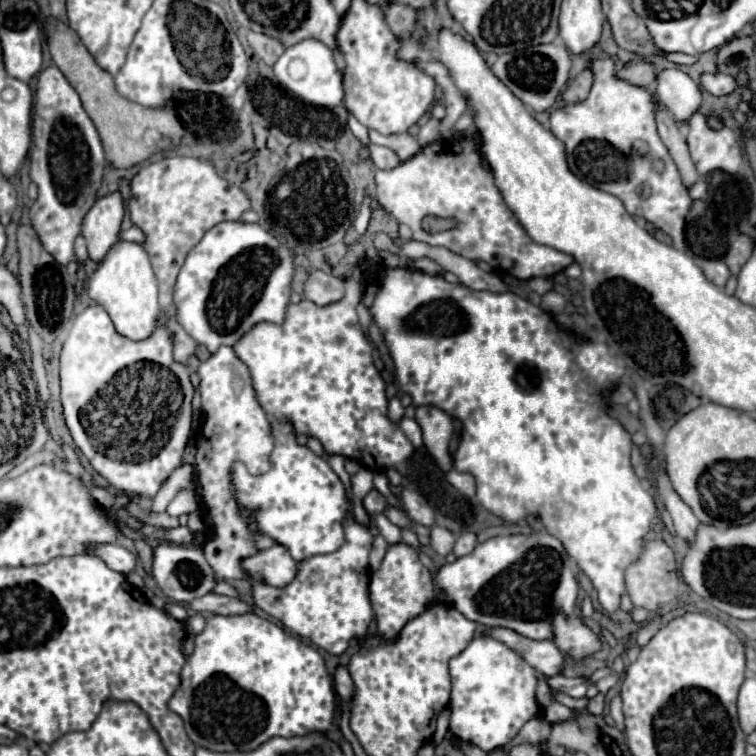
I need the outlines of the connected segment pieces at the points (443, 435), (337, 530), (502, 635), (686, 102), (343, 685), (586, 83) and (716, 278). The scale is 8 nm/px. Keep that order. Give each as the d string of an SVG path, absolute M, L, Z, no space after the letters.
M418 406L416 422L424 434L424 446L438 462L438 466L448 472L452 470L452 460L448 458L448 442L452 436L452 418L436 406Z
M272 422L272 430L276 436L276 448L270 456L270 470L260 476L250 476L244 468L244 464L236 462L232 468L234 478L234 494L238 502L250 510L258 510L254 516L252 528L272 536L278 544L284 544L294 560L310 558L316 554L330 554L338 550L344 544L344 532L342 532L342 518L348 514L346 504L346 492L340 482L340 478L332 472L332 468L322 460L320 456L312 454L306 446L296 444L296 436L292 432L290 424L278 424Z
M478 626L476 636L482 636L482 632L486 630L490 632L492 638L504 642L508 648L512 648L518 656L522 656L538 672L546 676L556 676L562 672L564 656L558 650L558 646L554 646L554 642L550 640L534 642L530 638L522 638L520 634L514 634L512 630L498 630L498 628L486 628L486 626Z
M670 68L664 70L656 80L656 92L666 106L666 110L674 116L678 126L690 124L690 118L702 106L702 90L700 86L684 72Z
M338 668L336 670L336 676L334 676L334 686L336 686L336 692L338 696L344 700L344 702L350 702L354 698L354 682L348 674L346 668Z
M590 70L580 72L574 80L568 82L566 90L562 92L562 100L568 102L568 104L570 104L570 102L580 102L582 98L586 98L586 94L588 94L588 90L590 90L590 84L592 84L592 74L590 74Z
M700 260L700 266L704 270L704 274L720 288L726 286L728 278L730 278L730 270L722 260Z

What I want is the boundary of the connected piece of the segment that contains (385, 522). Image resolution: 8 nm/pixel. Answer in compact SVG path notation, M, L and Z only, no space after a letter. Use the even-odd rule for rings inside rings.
M378 514L378 530L380 534L386 538L388 544L400 544L402 542L402 530L398 526L394 526L384 514Z

